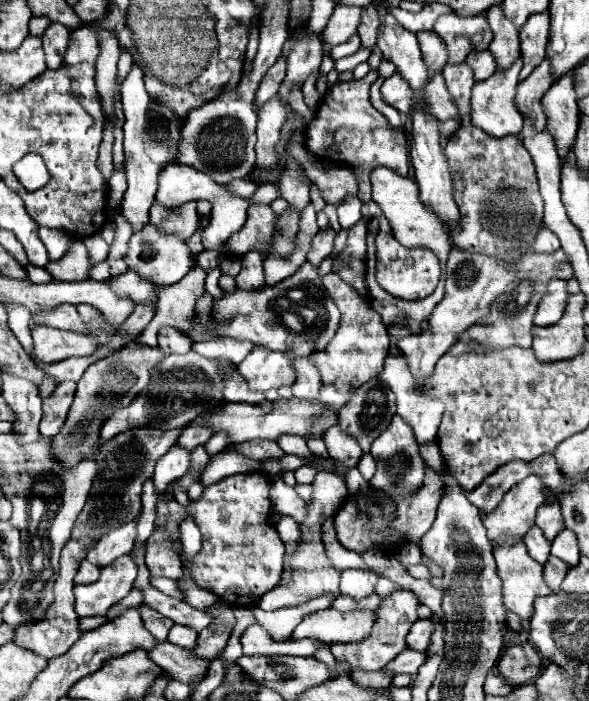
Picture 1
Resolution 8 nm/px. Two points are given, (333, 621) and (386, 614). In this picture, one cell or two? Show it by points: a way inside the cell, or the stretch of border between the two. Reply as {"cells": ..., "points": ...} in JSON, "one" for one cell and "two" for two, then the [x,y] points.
{"cells":"two","points":[[331,645],[335,643],[349,644],[354,642],[360,642],[360,640],[368,638],[368,636],[372,633],[374,624],[376,623],[375,611]]}

